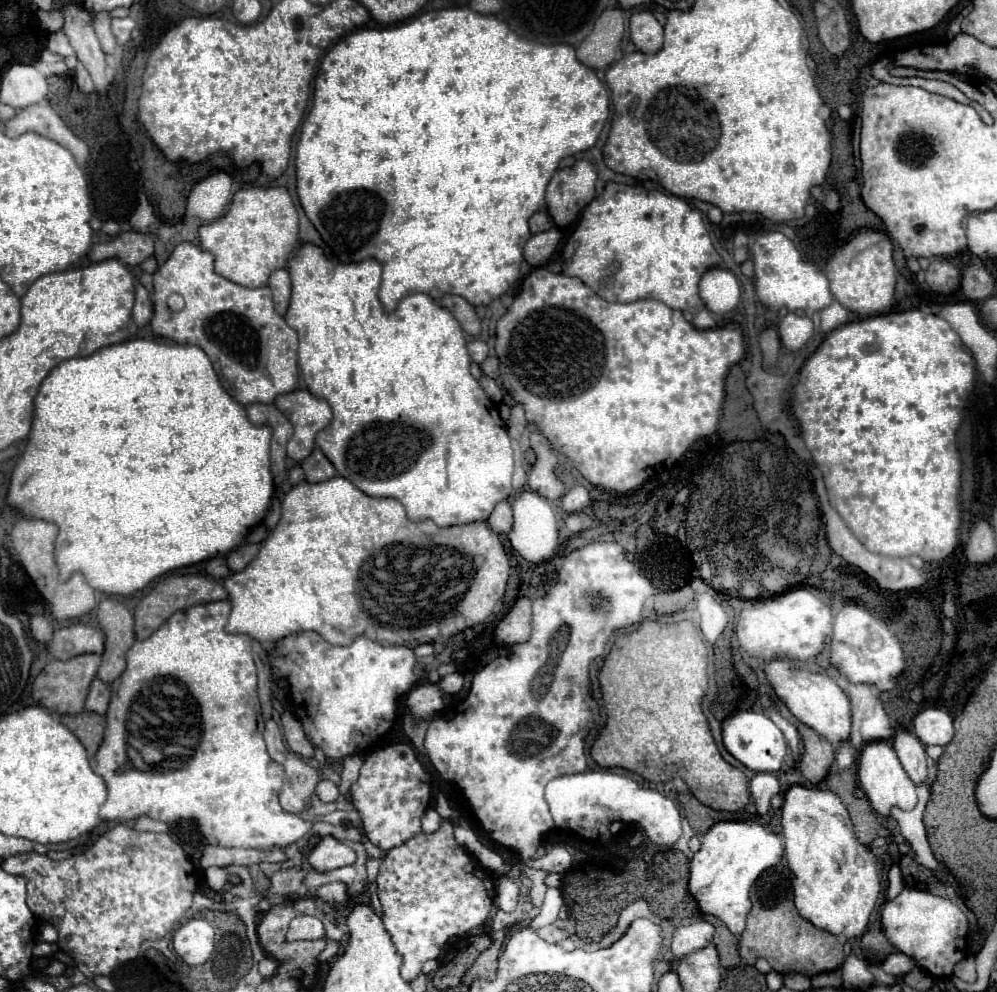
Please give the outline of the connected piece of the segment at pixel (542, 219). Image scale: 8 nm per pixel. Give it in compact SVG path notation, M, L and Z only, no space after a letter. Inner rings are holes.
M536 212L532 218L530 218L530 232L532 234L538 234L538 232L544 232L544 230L550 230L554 226L554 220L548 212Z

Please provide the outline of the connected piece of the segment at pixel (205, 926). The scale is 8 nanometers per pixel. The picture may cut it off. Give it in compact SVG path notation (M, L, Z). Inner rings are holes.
M202 918L188 920L174 932L174 950L190 966L204 964L210 958L212 948L214 928Z

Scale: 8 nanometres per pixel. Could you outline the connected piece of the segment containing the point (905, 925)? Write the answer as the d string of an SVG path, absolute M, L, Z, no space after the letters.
M904 888L894 900L884 904L882 926L884 936L932 976L952 976L954 966L964 958L968 918L948 898L940 898L924 890Z

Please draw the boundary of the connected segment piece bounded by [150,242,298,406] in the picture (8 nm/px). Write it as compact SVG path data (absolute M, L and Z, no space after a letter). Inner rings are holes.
M182 242L174 248L170 258L152 274L154 278L154 316L150 320L153 335L150 338L161 341L170 341L176 344L196 344L200 346L214 364L214 370L220 378L224 390L242 406L262 402L272 404L278 394L292 392L298 380L298 336L296 332L284 322L284 318L276 312L272 302L272 292L268 286L262 288L246 288L234 284L214 272L214 258L212 254L204 252L202 248ZM170 294L180 294L184 298L184 308L180 312L172 312L166 304Z

